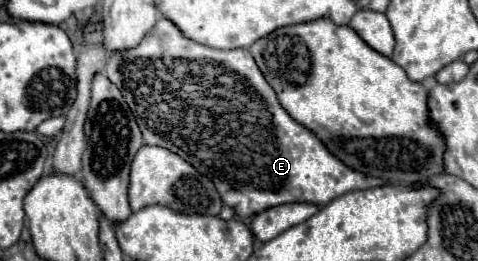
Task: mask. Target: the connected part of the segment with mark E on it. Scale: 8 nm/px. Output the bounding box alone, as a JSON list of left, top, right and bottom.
[106,18,384,218]

